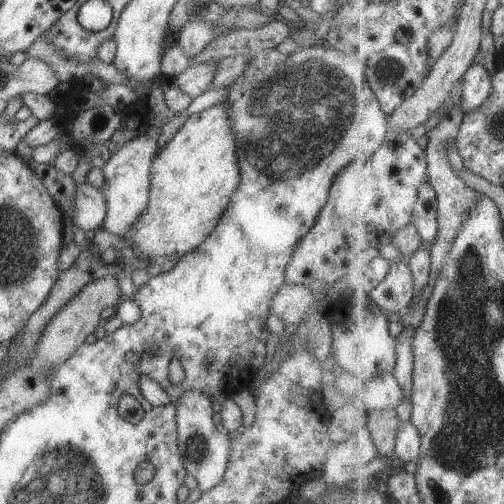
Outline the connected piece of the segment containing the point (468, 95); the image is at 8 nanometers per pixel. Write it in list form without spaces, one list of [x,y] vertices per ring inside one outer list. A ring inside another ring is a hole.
[[[483,62],[473,63],[463,76],[462,107],[466,114],[481,106],[491,94],[492,75]]]

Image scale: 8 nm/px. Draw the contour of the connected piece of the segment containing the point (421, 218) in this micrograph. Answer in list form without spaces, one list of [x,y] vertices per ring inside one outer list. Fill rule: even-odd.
[[[429,179],[429,181],[424,182],[419,187],[419,196],[414,210],[413,223],[420,230],[422,239],[424,240],[423,243],[429,243],[431,246],[434,245],[438,237],[439,205],[438,194]]]

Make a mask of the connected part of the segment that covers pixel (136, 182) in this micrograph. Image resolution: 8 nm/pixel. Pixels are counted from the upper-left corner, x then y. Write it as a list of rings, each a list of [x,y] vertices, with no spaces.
[[[150,125],[141,136],[125,140],[116,152],[110,153],[108,160],[103,164],[101,172],[104,181],[100,191],[106,206],[102,222],[106,232],[122,237],[125,231],[130,229],[131,223],[139,216],[139,213],[142,213],[144,206],[147,206],[150,185],[149,169],[157,150],[159,134],[160,128]]]

